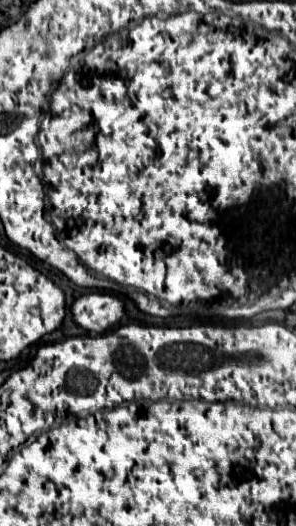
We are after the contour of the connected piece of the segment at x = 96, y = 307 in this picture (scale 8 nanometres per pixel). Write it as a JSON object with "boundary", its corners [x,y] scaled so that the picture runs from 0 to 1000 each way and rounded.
{"boundary":[[[307,555],[260,567],[240,582],[253,612],[307,631],[355,631],[422,601],[422,574],[402,563]]]}

